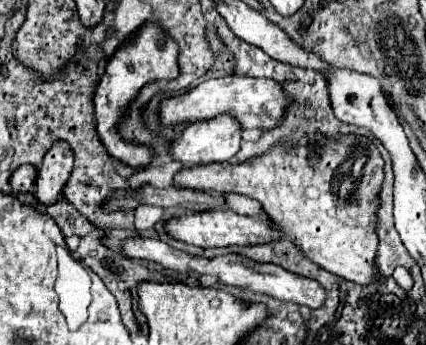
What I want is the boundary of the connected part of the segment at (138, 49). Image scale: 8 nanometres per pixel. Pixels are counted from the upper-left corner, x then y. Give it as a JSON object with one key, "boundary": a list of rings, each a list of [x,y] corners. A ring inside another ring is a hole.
{"boundary":[[[144,23],[144,27],[140,27],[140,31],[136,35],[136,41],[126,47],[120,47],[108,59],[106,69],[100,75],[100,83],[94,93],[94,115],[96,115],[96,123],[98,123],[98,135],[102,141],[106,141],[106,147],[112,157],[128,163],[130,167],[140,167],[150,161],[150,151],[146,147],[126,143],[116,133],[116,121],[118,121],[120,113],[124,111],[126,103],[130,99],[134,99],[134,95],[138,93],[138,89],[142,85],[150,83],[154,79],[174,79],[174,75],[178,73],[176,63],[178,63],[178,45],[156,23]]]}

